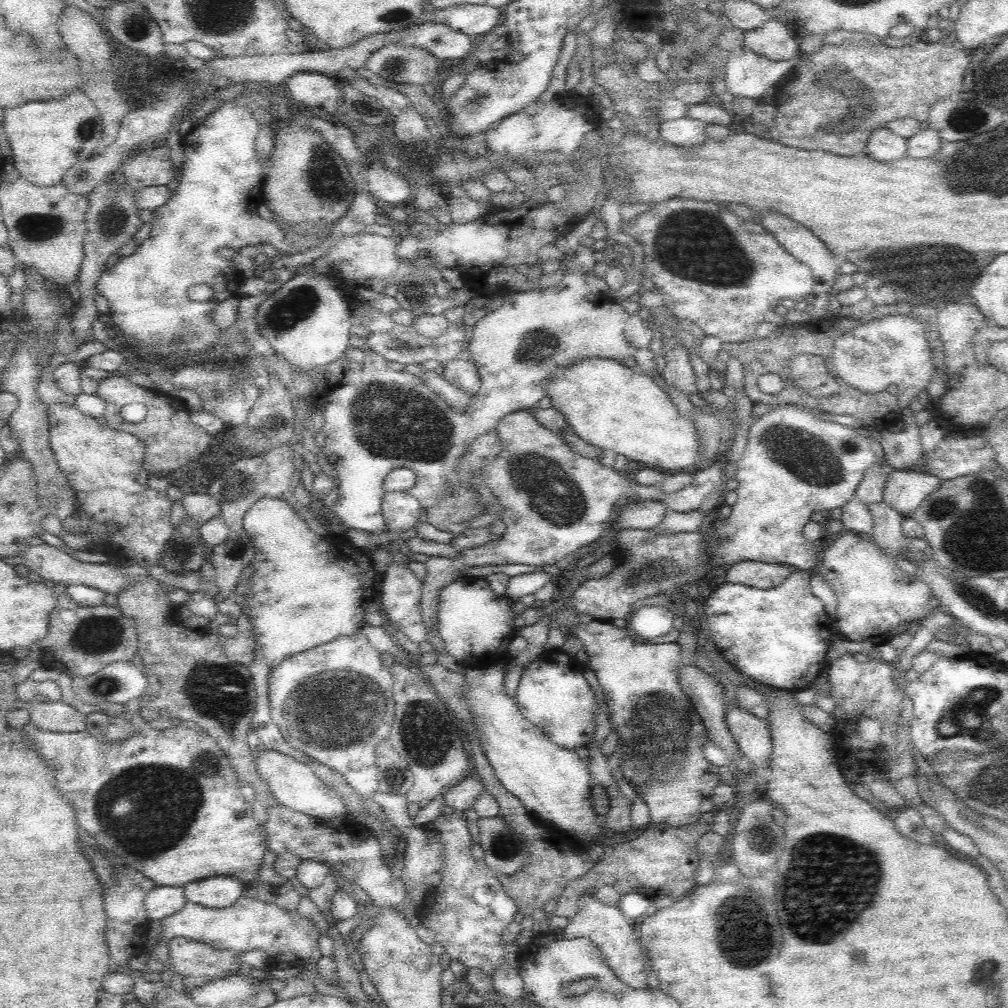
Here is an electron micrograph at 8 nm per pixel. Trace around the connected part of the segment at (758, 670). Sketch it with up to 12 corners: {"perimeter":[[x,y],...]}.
{"perimeter":[[798,570],[702,602],[740,675],[795,691],[826,667],[832,630]]}

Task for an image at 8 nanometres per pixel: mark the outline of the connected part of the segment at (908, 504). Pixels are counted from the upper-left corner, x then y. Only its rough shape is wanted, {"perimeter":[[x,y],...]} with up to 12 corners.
{"perimeter":[[921,467],[894,469],[883,500],[910,516],[942,481]]}

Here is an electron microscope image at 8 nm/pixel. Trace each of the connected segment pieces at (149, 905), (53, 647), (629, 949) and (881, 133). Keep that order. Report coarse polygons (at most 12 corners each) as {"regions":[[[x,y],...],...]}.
{"regions":[[[155,886],[143,905],[150,921],[182,909],[184,887]],[[64,592],[30,655],[69,677],[137,654],[136,621]],[[582,895],[561,931],[588,937],[616,978],[646,988],[637,926]],[[888,128],[872,132],[867,155],[888,162],[907,155],[907,140]]]}

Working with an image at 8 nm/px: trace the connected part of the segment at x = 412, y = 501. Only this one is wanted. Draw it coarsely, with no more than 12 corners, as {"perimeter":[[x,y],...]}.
{"perimeter":[[409,491],[385,492],[382,517],[392,534],[414,527],[422,511]]}

